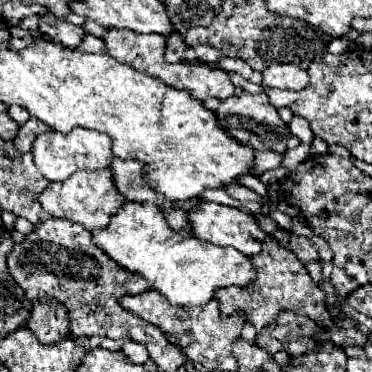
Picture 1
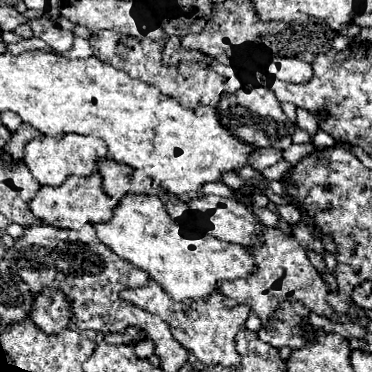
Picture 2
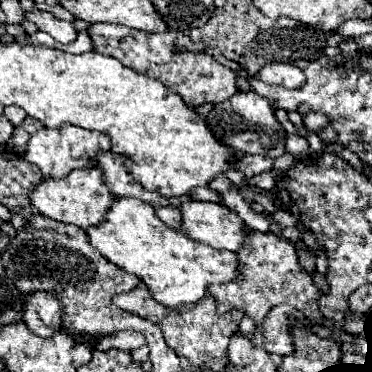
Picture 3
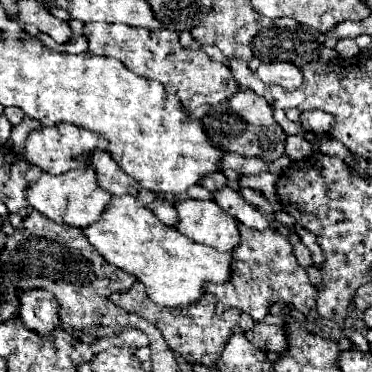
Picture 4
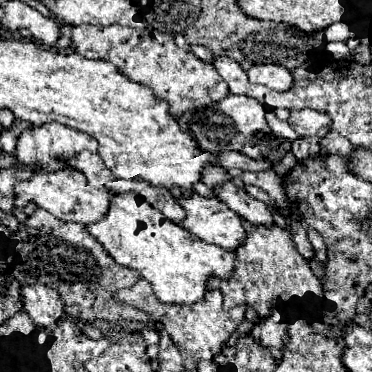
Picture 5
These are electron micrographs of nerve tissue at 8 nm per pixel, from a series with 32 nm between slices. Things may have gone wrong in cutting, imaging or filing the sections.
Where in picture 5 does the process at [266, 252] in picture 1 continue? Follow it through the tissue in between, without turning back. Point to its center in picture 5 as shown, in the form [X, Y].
[268, 265]

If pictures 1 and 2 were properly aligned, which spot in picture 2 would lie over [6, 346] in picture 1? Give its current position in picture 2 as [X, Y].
[12, 340]

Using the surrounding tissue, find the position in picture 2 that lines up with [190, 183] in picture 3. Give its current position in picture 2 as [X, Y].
[196, 177]

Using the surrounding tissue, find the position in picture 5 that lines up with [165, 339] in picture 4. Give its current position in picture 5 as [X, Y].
[173, 337]

